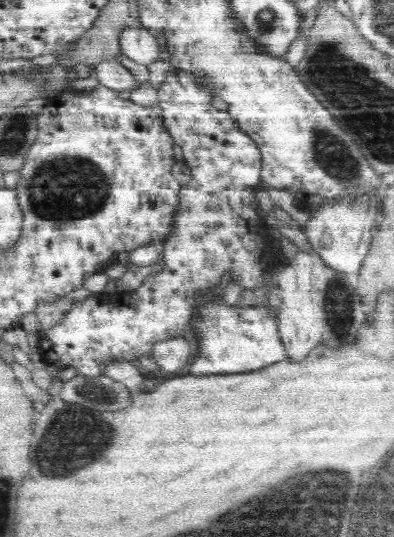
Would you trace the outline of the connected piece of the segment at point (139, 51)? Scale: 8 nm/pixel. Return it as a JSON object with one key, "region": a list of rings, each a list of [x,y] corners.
{"region":[[[141,26],[125,27],[119,35],[120,54],[136,62],[138,66],[151,64],[159,58],[160,48],[152,31]]]}

